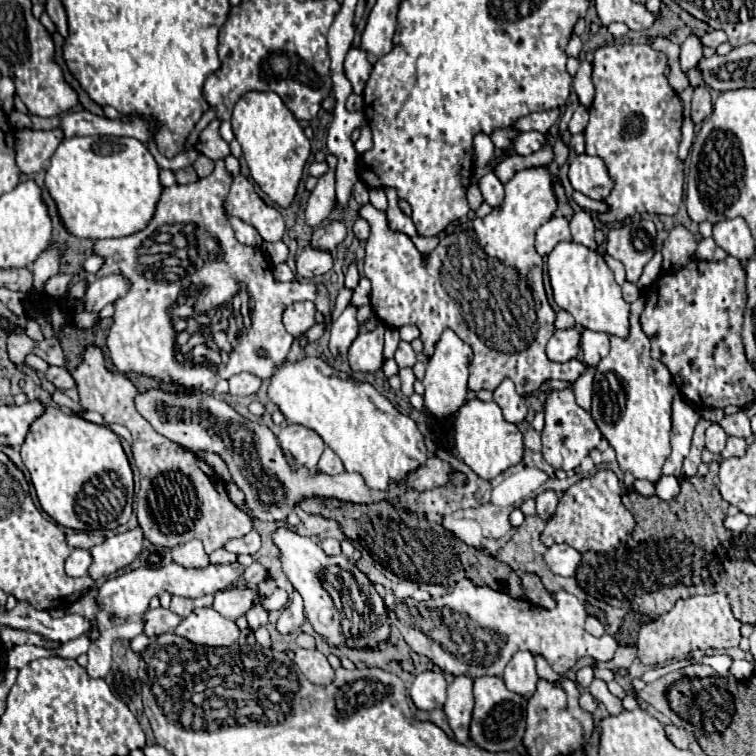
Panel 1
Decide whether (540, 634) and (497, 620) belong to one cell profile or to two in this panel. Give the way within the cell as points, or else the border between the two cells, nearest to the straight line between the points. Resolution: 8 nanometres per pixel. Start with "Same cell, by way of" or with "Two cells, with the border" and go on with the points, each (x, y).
Same cell, by way of (520, 629)

